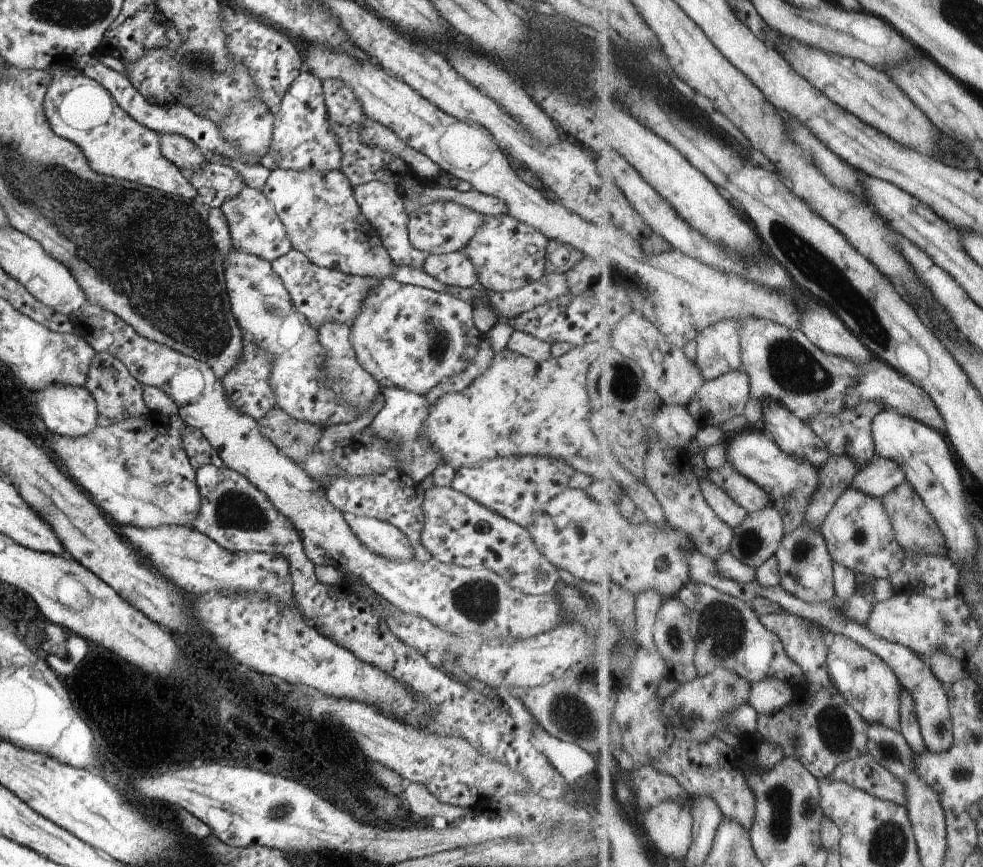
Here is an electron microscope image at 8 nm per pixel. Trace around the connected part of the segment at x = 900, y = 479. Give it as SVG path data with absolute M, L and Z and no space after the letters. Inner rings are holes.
M880 455L876 456L870 465L862 468L852 487L884 499L907 481L909 479L902 464L890 457L885 458Z

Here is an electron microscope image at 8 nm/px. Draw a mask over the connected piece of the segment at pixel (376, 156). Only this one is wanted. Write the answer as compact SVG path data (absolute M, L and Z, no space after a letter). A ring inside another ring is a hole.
M325 79L323 81L323 92L331 130L339 138L339 146L343 155L340 171L347 177L353 188L376 180L398 186L403 183L402 181L413 176L414 172L410 164L406 163L401 157L381 150L376 145L370 146L361 139L360 130L368 116L365 114L360 100L342 80Z

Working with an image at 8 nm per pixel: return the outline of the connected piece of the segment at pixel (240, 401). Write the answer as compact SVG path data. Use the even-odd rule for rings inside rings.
M242 332L242 348L243 356L234 368L221 379L221 382L234 407L259 422L277 405L274 392L269 384L269 377L273 370L273 357L252 342L251 335L246 332Z

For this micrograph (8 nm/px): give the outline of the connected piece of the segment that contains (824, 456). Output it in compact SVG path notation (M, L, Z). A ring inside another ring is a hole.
M768 402L764 420L780 447L787 453L824 468L833 458L829 445L816 433L813 426L798 417L787 405Z

